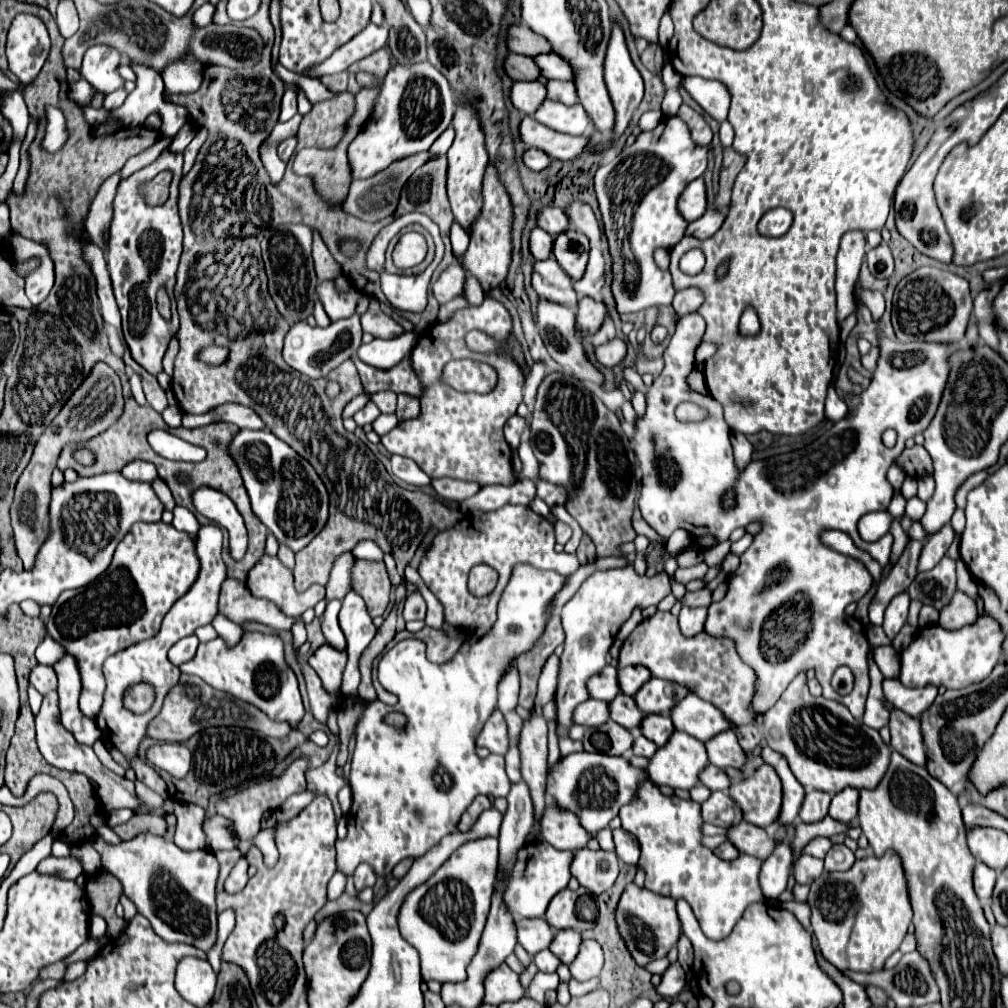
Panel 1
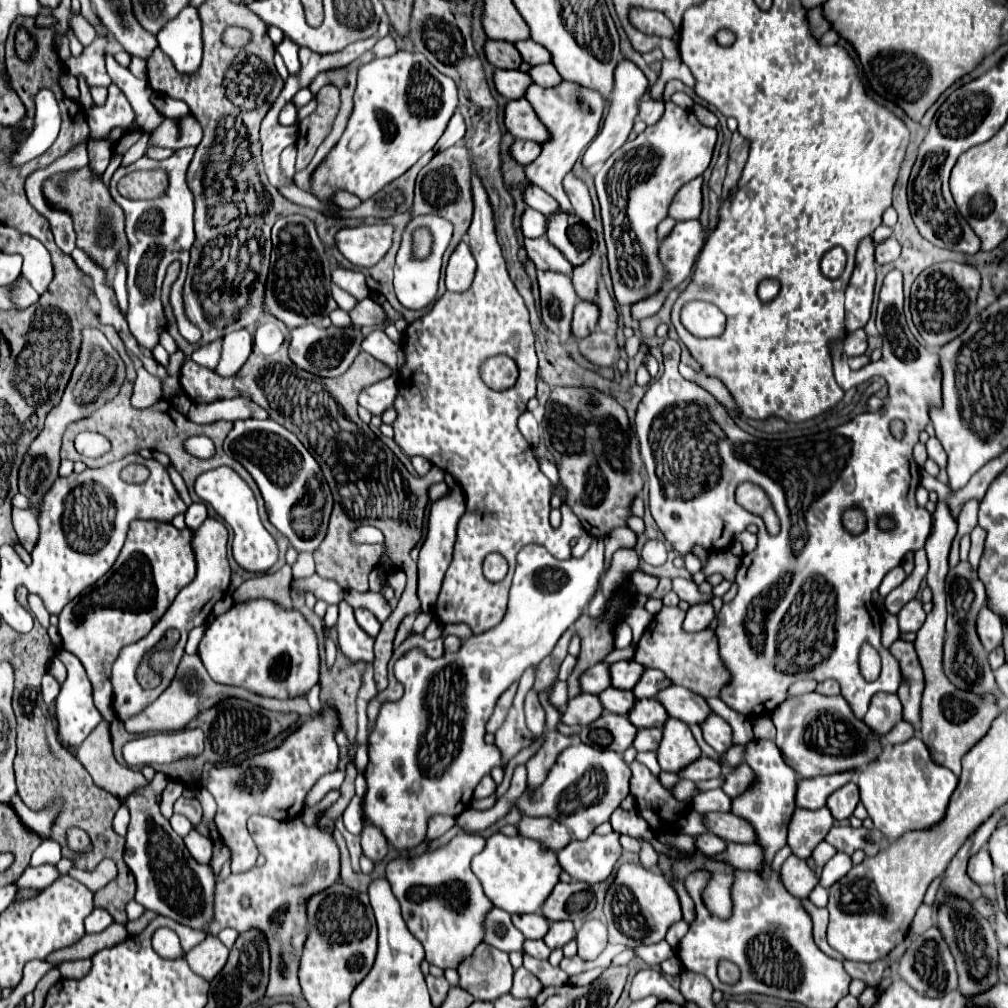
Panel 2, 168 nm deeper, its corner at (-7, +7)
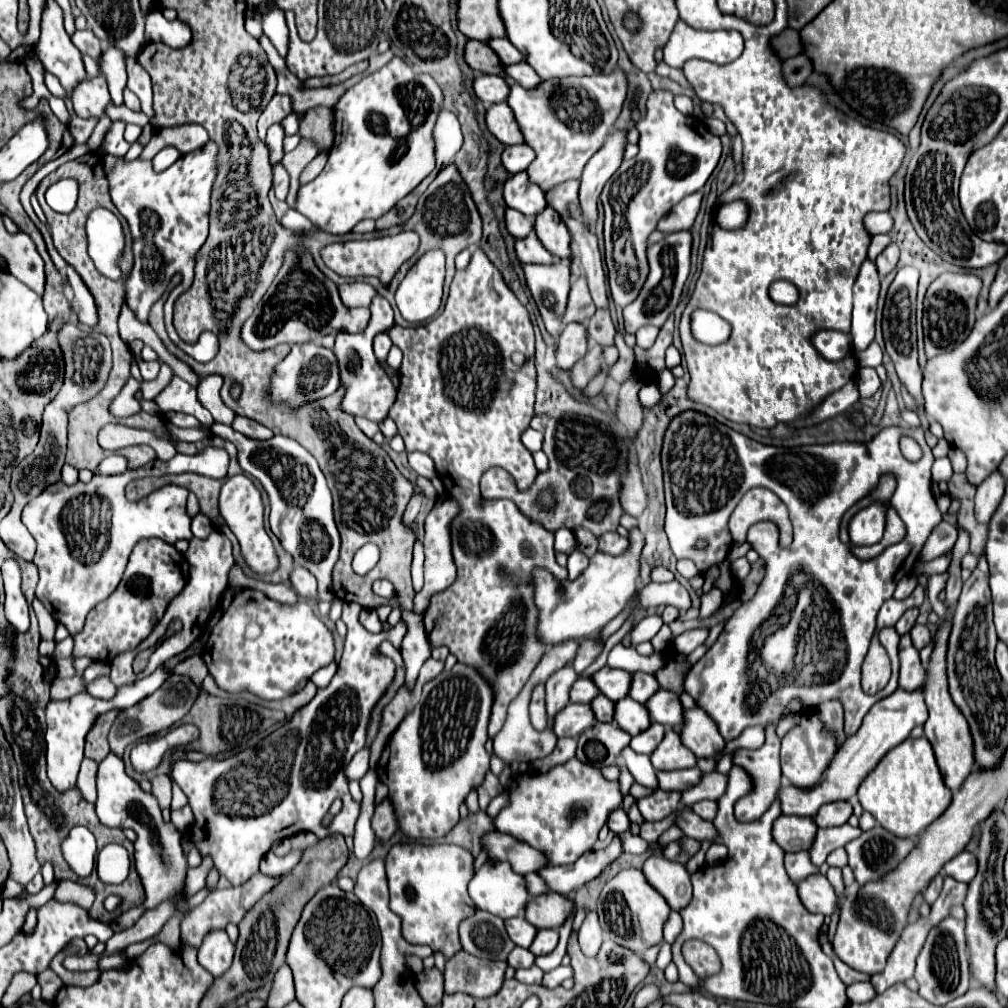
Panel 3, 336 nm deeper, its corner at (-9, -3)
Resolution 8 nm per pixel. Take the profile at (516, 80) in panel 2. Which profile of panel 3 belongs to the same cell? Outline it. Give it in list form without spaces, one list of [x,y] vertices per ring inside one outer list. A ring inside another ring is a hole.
[[[483,75],[477,77],[473,83],[475,95],[485,103],[485,105],[493,105],[493,103],[501,103],[507,101],[509,97],[509,85],[503,77],[497,75]]]

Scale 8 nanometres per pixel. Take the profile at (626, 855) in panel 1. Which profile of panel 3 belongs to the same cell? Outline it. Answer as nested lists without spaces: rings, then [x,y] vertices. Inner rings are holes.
[[[617,809],[617,811],[613,811],[613,813],[611,813],[611,817],[609,817],[607,825],[609,825],[609,829],[611,829],[613,833],[617,833],[617,835],[619,835],[619,833],[629,831],[631,821],[629,821],[629,817],[627,817],[627,813],[625,813],[623,809]]]

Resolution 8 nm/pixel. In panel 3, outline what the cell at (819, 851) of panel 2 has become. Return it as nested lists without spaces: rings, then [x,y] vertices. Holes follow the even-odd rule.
[[[835,849],[833,853],[829,853],[827,865],[829,867],[845,867],[847,865],[847,853],[845,853],[845,849]]]

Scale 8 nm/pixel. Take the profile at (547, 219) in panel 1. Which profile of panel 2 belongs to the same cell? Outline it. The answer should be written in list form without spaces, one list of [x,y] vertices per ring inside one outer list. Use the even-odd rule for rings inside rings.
[[[527,183],[523,189],[523,201],[527,207],[537,209],[539,213],[543,213],[545,217],[551,217],[555,211],[559,211],[559,205],[555,203],[555,199],[551,199],[551,195],[547,195],[541,187]]]

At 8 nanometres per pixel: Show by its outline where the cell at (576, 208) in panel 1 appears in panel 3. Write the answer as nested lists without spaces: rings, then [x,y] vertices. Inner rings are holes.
[[[565,181],[557,185],[553,193],[547,195],[547,201],[551,207],[555,207],[557,213],[581,219],[581,205],[577,201],[577,191],[579,191],[579,181]]]

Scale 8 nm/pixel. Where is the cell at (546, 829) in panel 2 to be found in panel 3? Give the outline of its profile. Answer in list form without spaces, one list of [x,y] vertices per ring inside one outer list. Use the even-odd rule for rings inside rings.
[[[491,831],[483,837],[483,845],[487,847],[489,857],[495,857],[499,861],[509,861],[513,871],[521,875],[539,871],[549,865],[549,859],[545,853],[533,849],[531,845],[525,845],[523,841],[517,841],[507,833]]]

